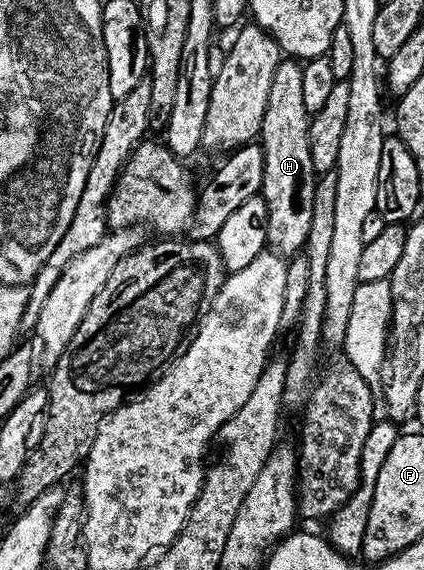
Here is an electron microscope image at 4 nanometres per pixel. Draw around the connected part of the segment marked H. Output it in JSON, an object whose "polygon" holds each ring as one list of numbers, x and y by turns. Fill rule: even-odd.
{"polygon":[[284,59,272,75,272,91,268,91,268,107,264,107,264,123,260,144,264,151,264,179,260,196,268,207,266,243,283,259,301,254,306,248,312,220,312,201,316,174,310,151,310,117,304,107,304,75,302,65]]}

